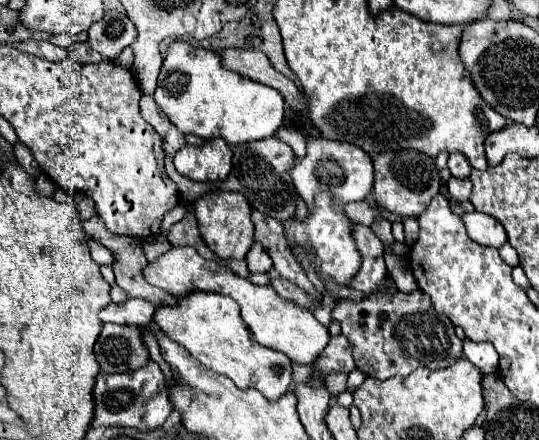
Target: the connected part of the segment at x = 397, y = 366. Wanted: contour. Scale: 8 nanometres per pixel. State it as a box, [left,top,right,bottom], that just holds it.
[333,291,463,379]

